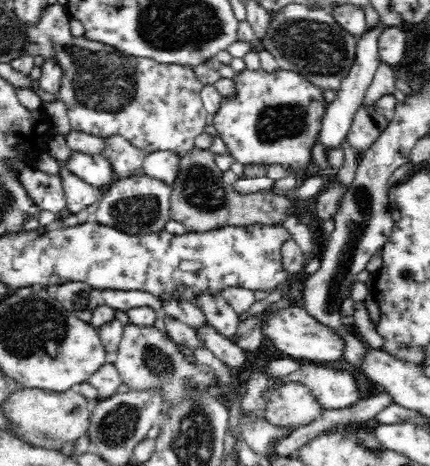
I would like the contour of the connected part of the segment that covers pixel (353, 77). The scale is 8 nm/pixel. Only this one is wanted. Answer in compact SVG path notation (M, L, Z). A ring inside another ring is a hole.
M381 21L371 31L366 31L362 36L357 38L356 55L354 63L350 68L348 74L341 81L340 87L336 92L334 101L326 107L325 115L322 119L321 131L319 132L319 139L322 141L323 147L330 148L330 146L340 146L340 142L347 138L348 128L352 124L354 118L354 110L356 107L363 104L366 90L372 83L373 76L381 64L378 49L378 36L382 33L383 28L386 27Z

